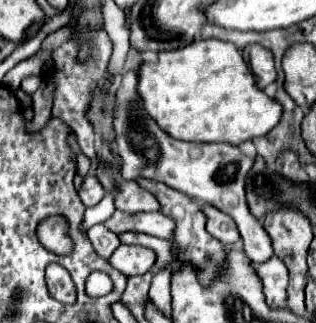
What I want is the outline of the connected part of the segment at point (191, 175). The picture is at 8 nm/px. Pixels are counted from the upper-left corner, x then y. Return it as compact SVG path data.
M127 70L121 76L121 84L119 84L117 92L115 92L115 102L117 102L117 108L115 108L115 134L117 134L117 150L119 150L119 156L123 158L123 176L125 178L151 178L151 180L163 182L163 184L167 184L167 186L187 194L187 196L193 196L199 202L213 204L215 208L223 210L225 214L229 214L235 220L235 224L239 228L239 234L243 238L245 254L255 264L267 262L273 256L271 238L267 236L267 232L261 226L261 222L257 218L253 218L253 214L249 212L247 200L245 200L245 176L247 176L247 172L253 166L253 162L251 162L253 158L245 156L237 146L231 146L231 144L181 142L181 140L175 140L175 138L167 136L167 132L163 132L155 124L155 120L151 120L151 116L147 116L147 110L143 108L143 100L141 100L141 96L137 92L137 82L139 82L137 70Z

